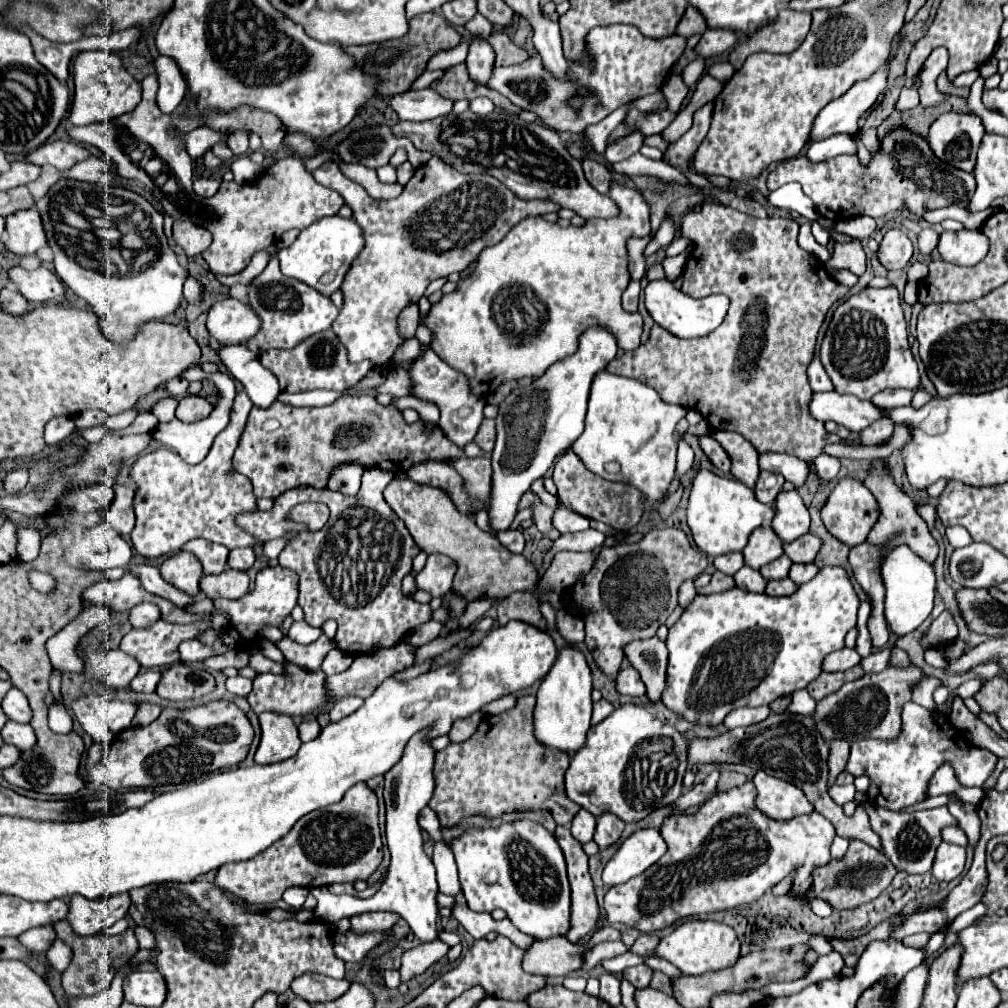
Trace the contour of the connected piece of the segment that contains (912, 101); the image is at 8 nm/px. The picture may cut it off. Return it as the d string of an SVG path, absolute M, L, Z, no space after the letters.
M903 87L896 102L895 109L902 112L918 106L919 103L920 99L917 89Z

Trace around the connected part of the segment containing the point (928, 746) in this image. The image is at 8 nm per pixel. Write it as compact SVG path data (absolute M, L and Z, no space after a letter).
M907 702L903 706L903 726L901 734L895 740L857 740L851 744L851 756L847 762L847 770L853 776L869 776L871 788L869 798L875 806L883 806L889 810L903 810L907 806L919 804L929 796L929 780L933 772L945 762L951 764L955 778L961 786L983 786L985 780L993 774L999 756L989 750L977 748L965 742L961 730L951 728L949 724L939 724L937 716L915 704Z

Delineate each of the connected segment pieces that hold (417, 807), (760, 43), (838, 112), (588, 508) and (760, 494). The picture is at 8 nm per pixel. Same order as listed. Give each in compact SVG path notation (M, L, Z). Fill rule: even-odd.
M419 732L411 738L405 748L403 758L385 774L385 806L387 806L387 846L391 852L391 866L387 872L385 882L377 890L375 896L361 900L357 896L335 896L327 890L327 886L311 888L311 894L317 898L315 918L325 922L337 922L343 916L355 916L363 912L383 910L383 912L397 912L405 918L413 930L413 934L421 942L433 942L437 938L437 880L435 880L435 866L431 858L423 852L423 838L421 828L417 824L417 814L433 796L433 762L435 752L429 742L425 742L425 732Z
M789 8L779 10L775 24L767 24L753 32L745 42L737 44L735 50L729 54L729 62L735 70L739 70L747 56L755 52L773 52L773 54L789 54L799 48L805 40L811 26L809 12L795 12Z
M897 34L897 36L893 38L893 42L891 42L891 52L889 52L889 58L887 58L887 62L883 64L883 68L879 68L879 70L877 70L875 74L871 74L867 80L855 82L853 88L851 88L845 96L833 100L831 104L827 104L827 106L821 110L821 114L819 114L817 120L815 120L815 128L813 128L813 132L811 132L811 138L809 138L811 142L823 140L823 138L833 136L833 134L839 134L839 132L849 132L849 134L857 134L857 132L859 132L859 118L877 102L877 98L883 94L883 90L885 90L885 86L887 86L889 64L891 64L891 60L895 58L895 54L897 54L897 50L899 50L899 46L901 46L901 40L903 40L901 34Z
M571 448L557 460L557 464L553 468L553 482L559 490L559 496L565 506L569 506L571 510L579 512L585 518L599 520L615 530L629 532L633 526L639 524L639 520L643 516L645 496L635 486L609 482L609 480L603 480L601 476L595 476L591 470L587 470L581 464L579 456L575 456L575 452L571 452Z
M761 472L759 480L755 484L755 496L757 496L757 500L763 502L763 504L773 504L773 500L777 498L777 494L783 488L783 482L785 482L785 478L779 476L779 474Z

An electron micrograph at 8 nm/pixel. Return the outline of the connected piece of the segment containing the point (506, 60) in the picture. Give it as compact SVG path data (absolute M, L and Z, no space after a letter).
M493 34L489 38L489 44L493 46L495 54L497 54L497 60L495 64L497 66L513 66L513 64L521 64L523 60L527 60L527 52L523 48L517 48L509 38L507 34Z

